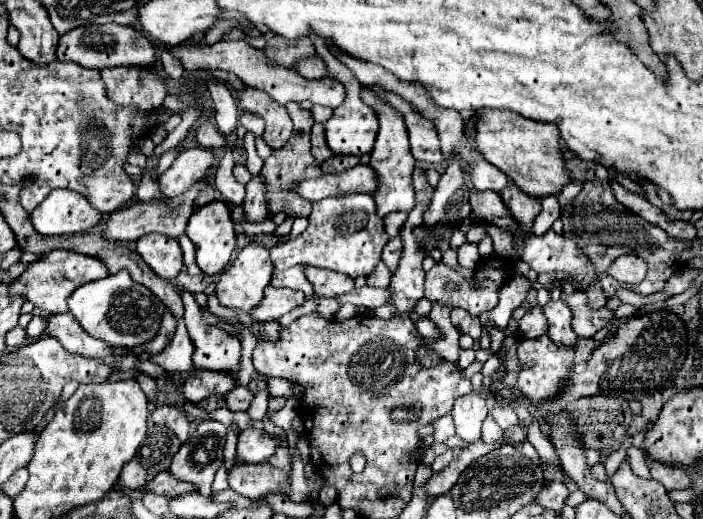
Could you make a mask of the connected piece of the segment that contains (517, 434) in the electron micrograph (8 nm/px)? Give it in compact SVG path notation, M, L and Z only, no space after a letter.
M517 423L517 427L509 427L509 431L503 433L503 443L511 443L511 445L517 445L517 443L525 443L527 441L527 431L525 431L525 423Z

